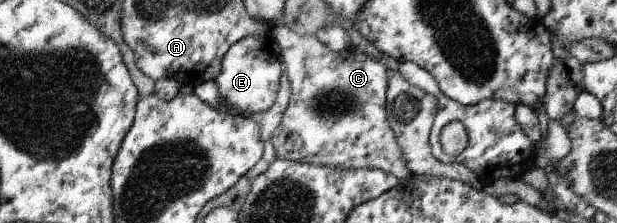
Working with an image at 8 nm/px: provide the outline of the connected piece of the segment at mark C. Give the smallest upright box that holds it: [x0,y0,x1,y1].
[270,24,413,179]

